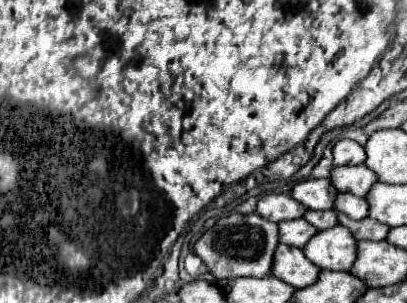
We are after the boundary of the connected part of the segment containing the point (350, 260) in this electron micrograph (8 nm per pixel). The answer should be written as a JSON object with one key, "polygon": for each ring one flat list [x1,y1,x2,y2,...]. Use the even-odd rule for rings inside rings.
{"polygon":[[337,225,319,231,303,249,303,253,321,269,351,271,357,259,357,239,347,227]]}

